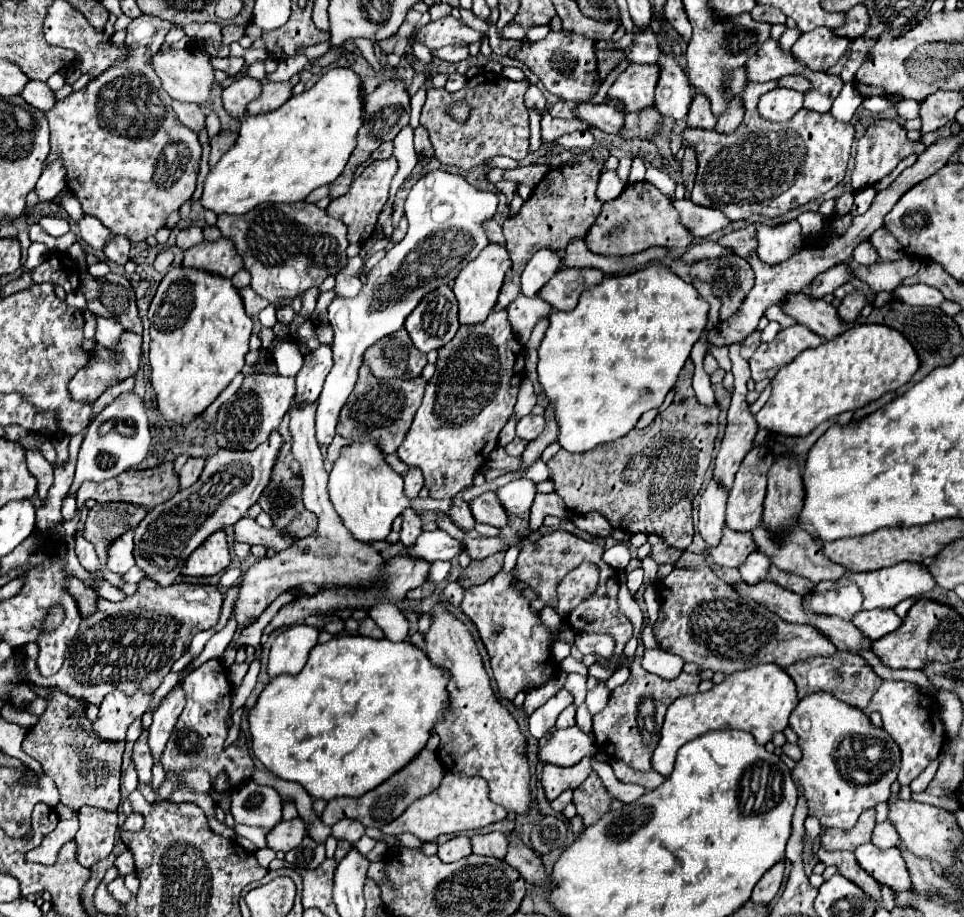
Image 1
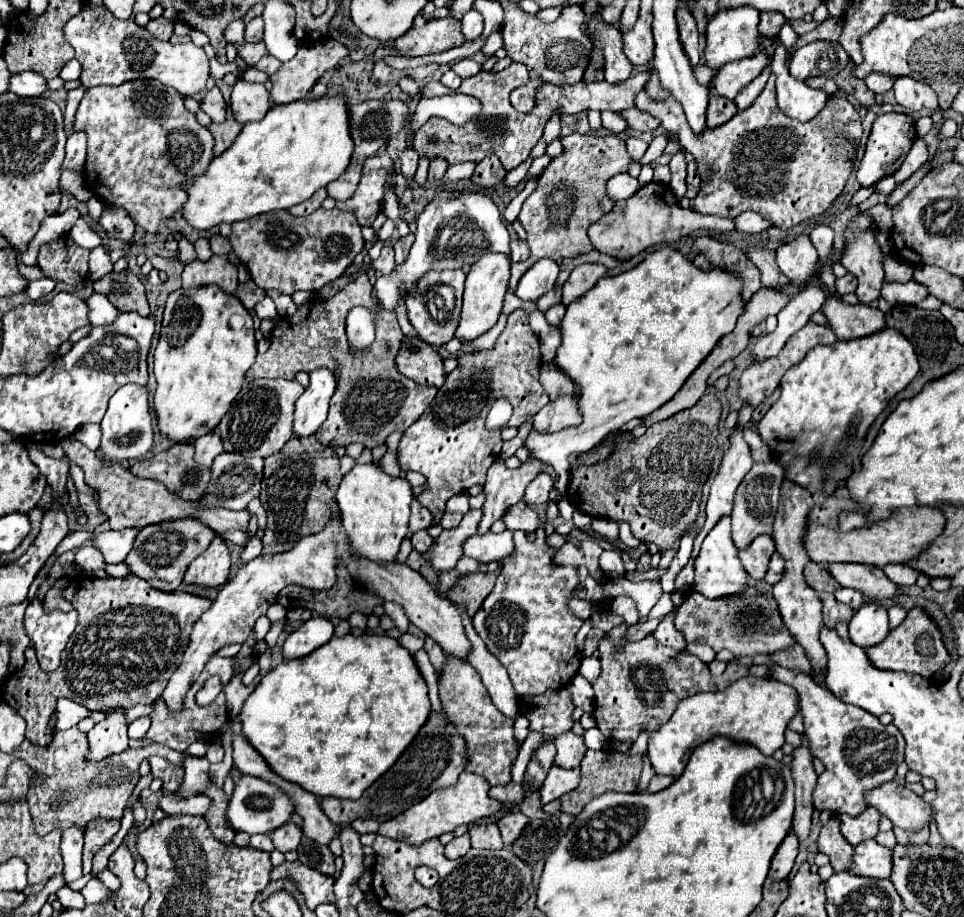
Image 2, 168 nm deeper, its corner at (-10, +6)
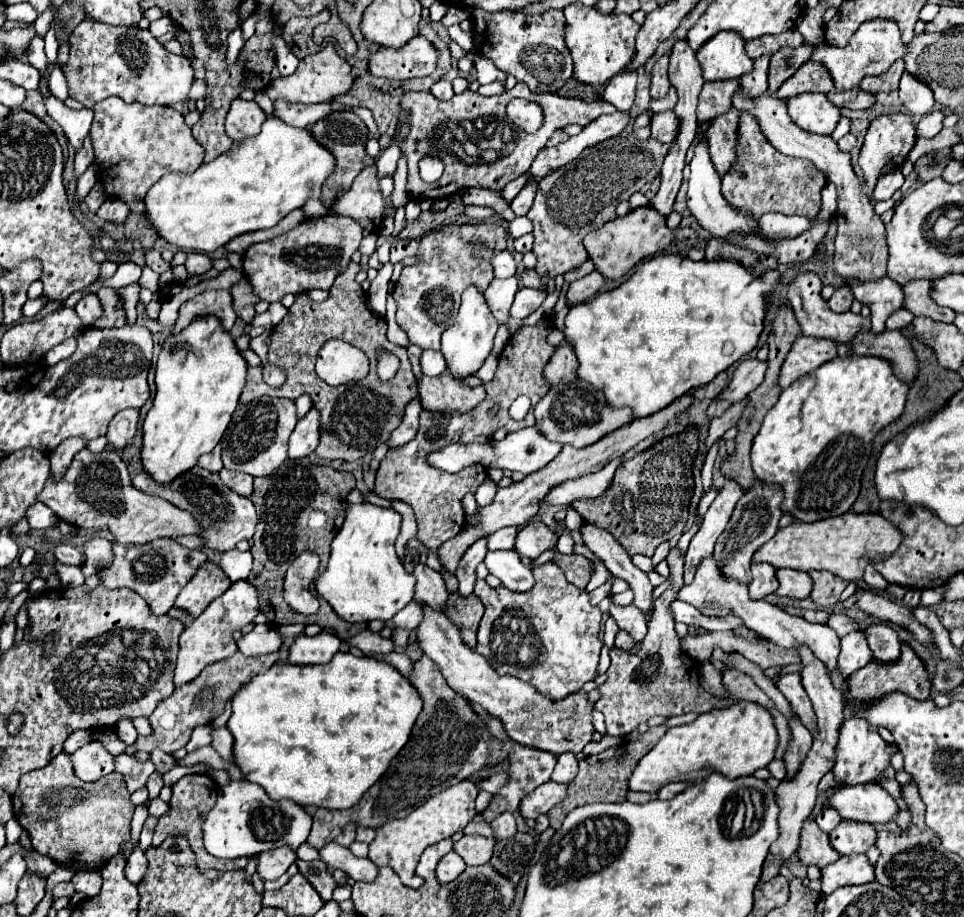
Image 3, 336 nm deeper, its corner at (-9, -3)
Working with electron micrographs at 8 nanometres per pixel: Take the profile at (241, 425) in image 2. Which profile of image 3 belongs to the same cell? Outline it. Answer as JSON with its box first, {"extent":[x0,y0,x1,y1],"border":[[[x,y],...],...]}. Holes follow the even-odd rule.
{"extent":[221,398,297,476],"border":[[[259,398],[255,402],[243,404],[235,410],[227,434],[221,438],[223,446],[223,464],[227,470],[241,470],[253,476],[269,476],[287,460],[287,430],[293,430],[297,424],[295,402],[285,398]]]}

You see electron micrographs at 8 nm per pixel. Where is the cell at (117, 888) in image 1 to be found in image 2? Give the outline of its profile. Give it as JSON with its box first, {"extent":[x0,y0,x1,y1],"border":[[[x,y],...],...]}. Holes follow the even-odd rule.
{"extent":[96,869,120,891],"border":[[[104,869],[102,873],[98,873],[98,875],[96,875],[96,879],[100,879],[100,881],[102,881],[102,883],[104,883],[104,885],[110,889],[110,891],[116,891],[116,889],[120,887],[118,877],[116,877],[116,875],[114,875],[110,869]]]}

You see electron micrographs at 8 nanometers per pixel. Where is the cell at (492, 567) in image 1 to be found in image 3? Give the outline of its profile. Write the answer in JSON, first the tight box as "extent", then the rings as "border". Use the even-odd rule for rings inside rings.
{"extent":[445,594,483,648],"border":[[[449,594],[447,602],[445,602],[445,614],[459,626],[461,630],[461,638],[463,642],[473,648],[477,644],[475,632],[477,626],[483,618],[483,602],[479,602],[479,598],[475,594],[463,598],[461,594]]]}

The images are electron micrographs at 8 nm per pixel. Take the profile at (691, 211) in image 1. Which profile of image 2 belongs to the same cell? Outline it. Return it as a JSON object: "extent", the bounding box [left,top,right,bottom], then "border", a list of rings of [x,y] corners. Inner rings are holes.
{"extent":[736,211,772,233],"border":[[[746,211],[740,217],[736,217],[736,227],[738,227],[738,231],[744,231],[744,233],[762,233],[762,231],[768,231],[772,227],[772,223],[766,217],[762,217],[760,213]]]}

